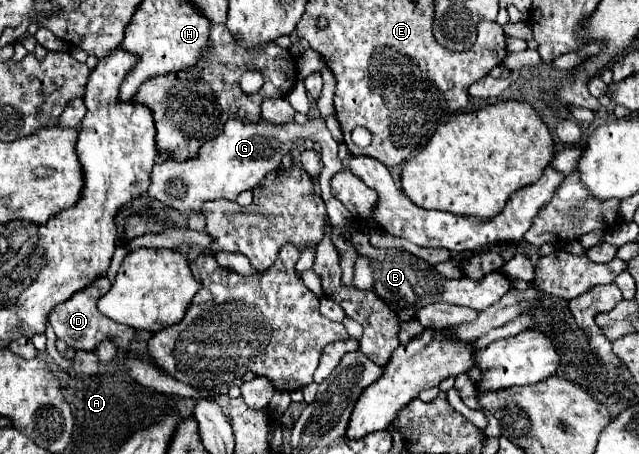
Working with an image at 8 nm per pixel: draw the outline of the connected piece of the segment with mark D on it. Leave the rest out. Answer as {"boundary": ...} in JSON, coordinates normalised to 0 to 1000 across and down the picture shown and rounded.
{"boundary":[[[160,610],[153,615],[153,623],[147,623],[147,632],[138,632],[135,641],[125,641],[119,650],[113,650],[103,667],[91,672],[81,689],[78,689],[78,716],[85,720],[88,729],[88,742],[97,747],[106,764],[113,769],[128,769],[128,773],[147,773],[147,764],[156,756],[156,751],[175,751],[182,764],[197,764],[207,747],[210,747],[210,725],[200,720],[200,716],[191,716],[191,711],[182,711],[169,698],[163,698],[153,676],[150,676],[150,663],[172,637],[172,619],[169,610]]]}

